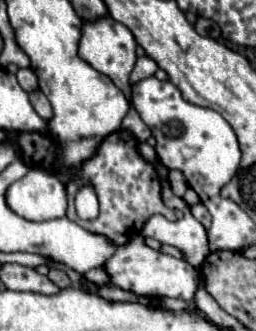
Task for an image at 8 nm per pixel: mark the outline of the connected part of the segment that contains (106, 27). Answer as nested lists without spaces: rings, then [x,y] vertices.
[[[111,16],[93,20],[93,22],[85,22],[81,28],[81,40],[79,40],[79,58],[85,60],[89,66],[93,66],[97,72],[109,76],[113,80],[113,84],[125,94],[125,98],[131,102],[131,84],[129,84],[129,74],[135,66],[135,50],[137,50],[137,42],[131,34],[131,30],[127,26],[123,26],[121,22],[113,20]]]

